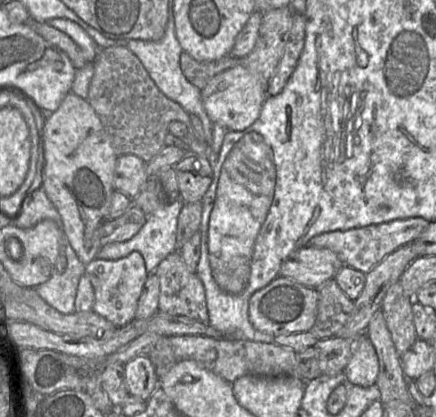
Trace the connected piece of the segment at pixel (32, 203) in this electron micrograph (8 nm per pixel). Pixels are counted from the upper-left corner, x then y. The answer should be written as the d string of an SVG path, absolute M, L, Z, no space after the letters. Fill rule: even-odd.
M44 190L34 192L22 205L19 217L11 221L21 229L32 228L44 219L56 222L62 228L61 217Z

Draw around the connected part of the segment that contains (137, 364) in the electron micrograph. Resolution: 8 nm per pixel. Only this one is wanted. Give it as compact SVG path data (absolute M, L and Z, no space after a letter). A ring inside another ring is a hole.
M149 356L135 357L124 364L124 369L128 394L136 399L148 401L159 386L159 379Z

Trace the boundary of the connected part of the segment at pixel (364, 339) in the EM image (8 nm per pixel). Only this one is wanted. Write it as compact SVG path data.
M366 333L356 337L352 356L343 372L348 383L362 387L369 387L376 383L379 361L375 348Z

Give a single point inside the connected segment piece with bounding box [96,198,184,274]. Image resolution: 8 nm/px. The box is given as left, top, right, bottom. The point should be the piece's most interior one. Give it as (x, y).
(156, 239)

